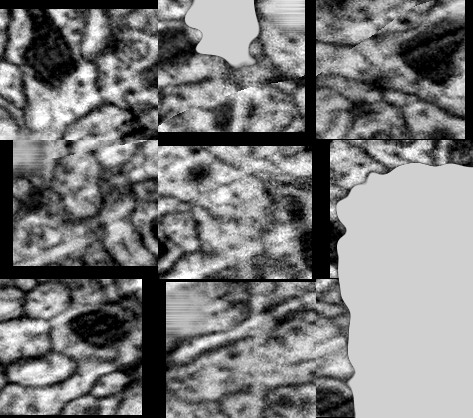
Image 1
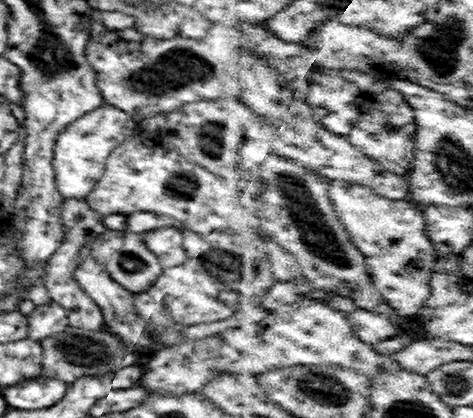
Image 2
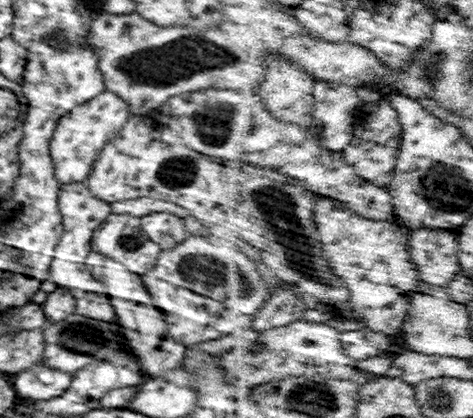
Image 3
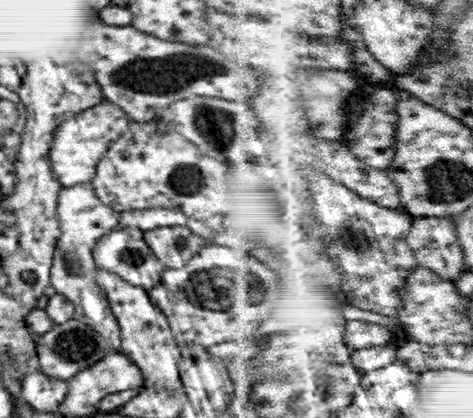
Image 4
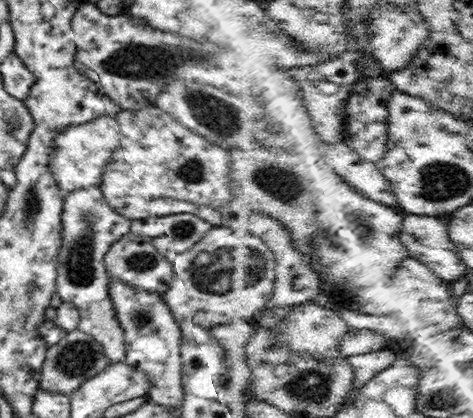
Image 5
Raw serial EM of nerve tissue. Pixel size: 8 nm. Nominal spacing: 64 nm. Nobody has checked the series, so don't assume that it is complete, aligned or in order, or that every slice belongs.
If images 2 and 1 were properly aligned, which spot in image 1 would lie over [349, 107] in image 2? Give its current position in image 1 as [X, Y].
[343, 115]

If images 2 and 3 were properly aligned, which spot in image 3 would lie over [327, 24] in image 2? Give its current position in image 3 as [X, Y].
[349, 12]

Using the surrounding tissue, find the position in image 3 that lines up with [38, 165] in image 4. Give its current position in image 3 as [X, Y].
[33, 159]

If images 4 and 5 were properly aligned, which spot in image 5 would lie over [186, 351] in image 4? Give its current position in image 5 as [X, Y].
[192, 357]

